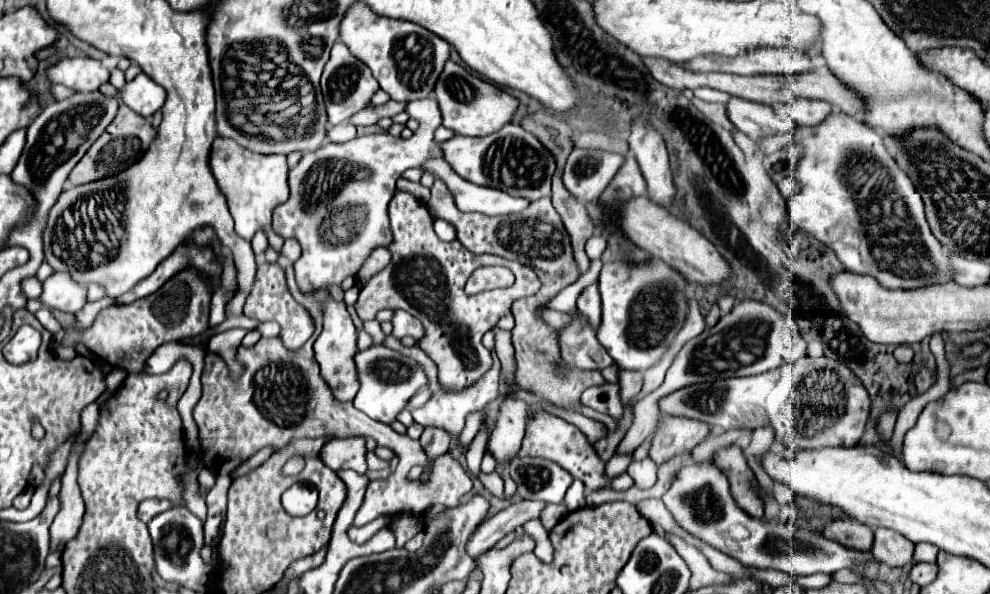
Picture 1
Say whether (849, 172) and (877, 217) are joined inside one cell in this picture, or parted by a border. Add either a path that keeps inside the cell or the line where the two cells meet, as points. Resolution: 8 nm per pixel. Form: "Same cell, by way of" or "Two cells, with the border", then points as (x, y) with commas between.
Same cell, by way of (859, 201)

